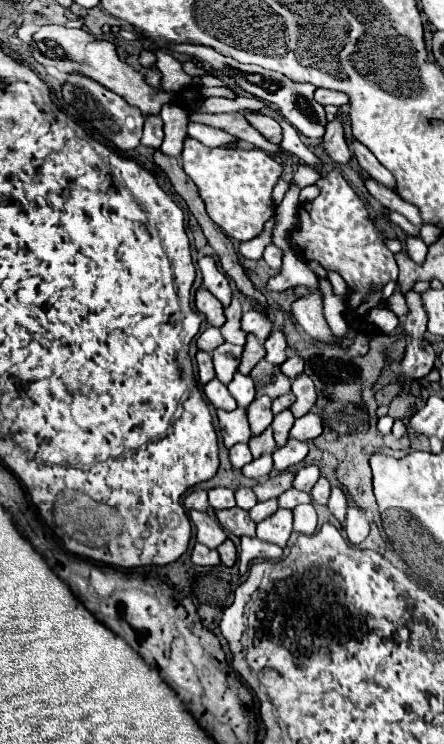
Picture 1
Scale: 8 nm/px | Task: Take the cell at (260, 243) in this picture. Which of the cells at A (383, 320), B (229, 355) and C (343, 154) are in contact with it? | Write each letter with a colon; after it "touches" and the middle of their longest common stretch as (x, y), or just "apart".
A: apart
B: apart
C: apart

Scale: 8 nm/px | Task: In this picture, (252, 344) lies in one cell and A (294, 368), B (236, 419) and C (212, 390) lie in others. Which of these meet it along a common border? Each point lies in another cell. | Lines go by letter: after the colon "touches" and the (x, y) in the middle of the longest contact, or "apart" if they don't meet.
A: apart
B: apart
C: apart

